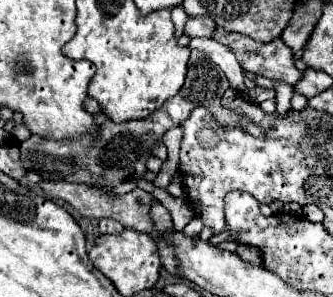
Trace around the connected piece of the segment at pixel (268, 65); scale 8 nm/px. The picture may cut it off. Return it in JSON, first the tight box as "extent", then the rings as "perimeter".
{"extent":[213,27,301,85],"perimeter":[[[217,27],[213,39],[227,45],[245,71],[269,77],[273,81],[283,81],[287,85],[295,85],[301,79],[301,71],[297,71],[293,63],[293,51],[283,43],[281,37],[261,43]]]}

